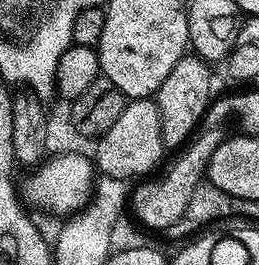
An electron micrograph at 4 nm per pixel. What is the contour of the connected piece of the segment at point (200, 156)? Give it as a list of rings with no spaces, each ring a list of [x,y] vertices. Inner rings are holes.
[[[208,130],[204,135],[202,134],[191,139],[190,145],[179,155],[181,158],[161,178],[149,177],[137,185],[141,186],[133,194],[131,192],[131,213],[136,213],[137,220],[146,229],[171,231],[172,225],[179,222],[181,216],[184,215],[186,204],[190,204],[190,196],[194,196],[196,187],[201,185],[202,179],[205,177],[208,162],[212,159],[213,149],[218,142],[214,131]]]

